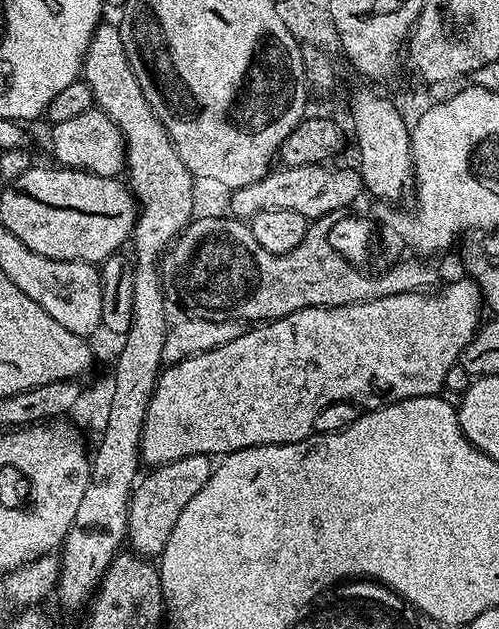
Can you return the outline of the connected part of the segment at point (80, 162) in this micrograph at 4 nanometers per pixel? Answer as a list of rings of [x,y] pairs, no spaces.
[[[92,109],[69,121],[61,121],[50,128],[51,155],[56,164],[72,171],[88,171],[97,177],[114,179],[122,176],[127,161],[127,142],[121,129],[104,111]]]

